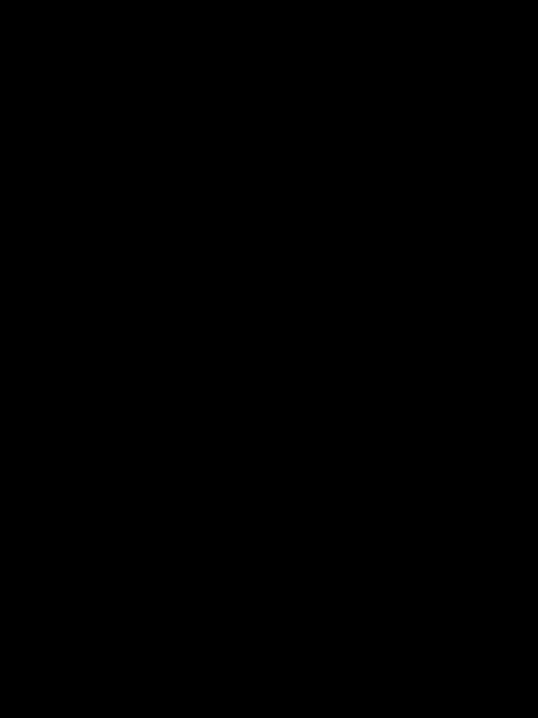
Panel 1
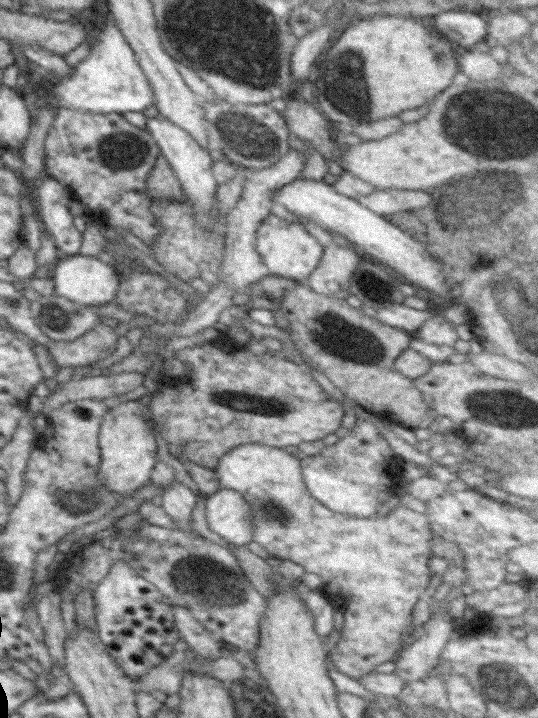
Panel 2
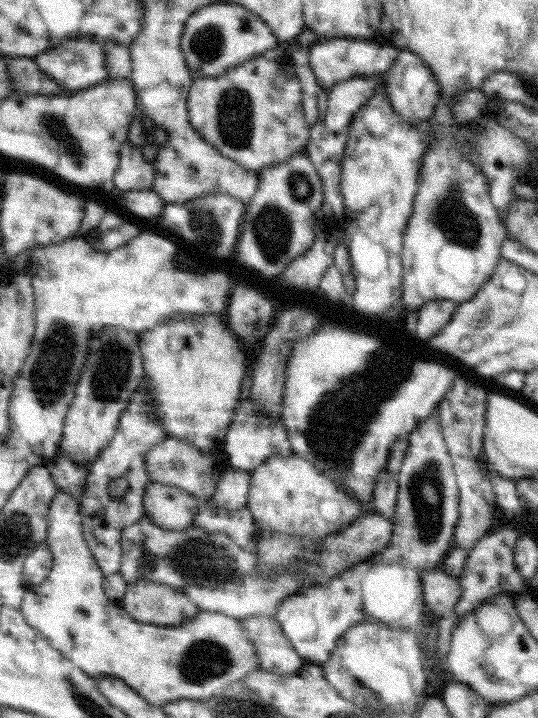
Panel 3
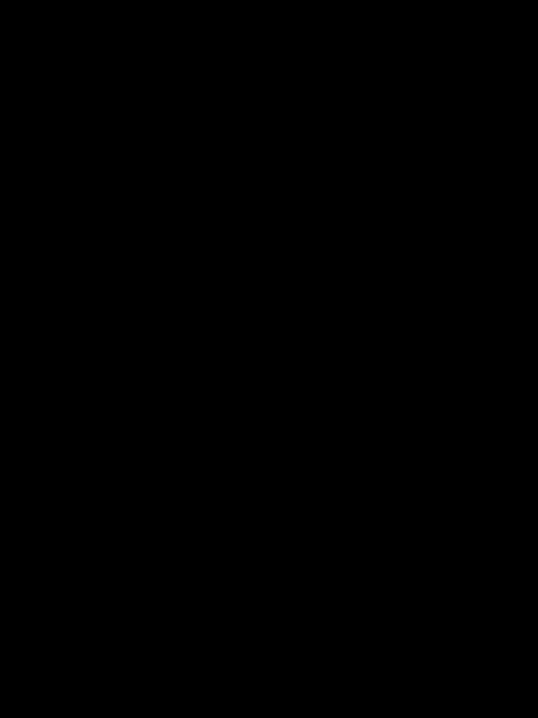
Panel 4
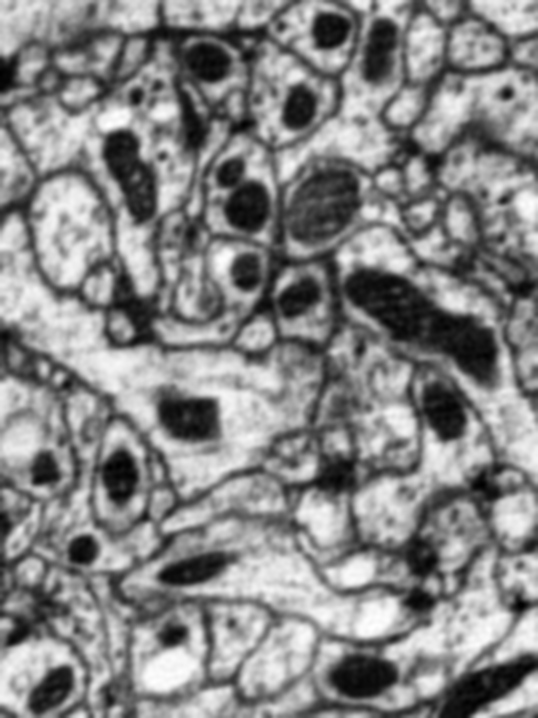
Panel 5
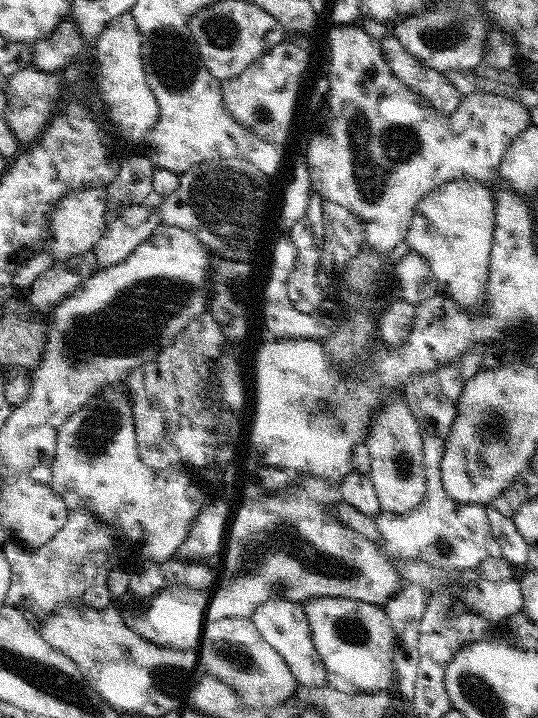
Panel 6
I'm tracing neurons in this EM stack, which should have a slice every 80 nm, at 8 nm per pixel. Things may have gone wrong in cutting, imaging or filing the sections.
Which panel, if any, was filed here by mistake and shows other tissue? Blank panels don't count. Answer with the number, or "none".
2

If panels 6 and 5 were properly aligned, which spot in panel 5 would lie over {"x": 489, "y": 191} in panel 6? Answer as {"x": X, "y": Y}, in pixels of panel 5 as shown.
{"x": 37, "y": 193}

